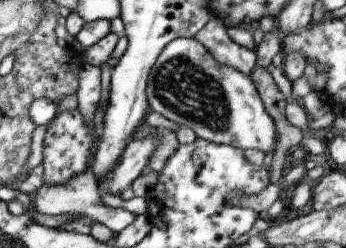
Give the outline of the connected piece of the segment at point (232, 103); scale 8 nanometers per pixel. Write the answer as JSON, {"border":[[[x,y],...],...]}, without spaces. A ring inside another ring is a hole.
{"border":[[[176,38],[158,55],[146,87],[150,110],[190,127],[201,138],[236,149],[257,149],[262,153],[274,151],[278,127],[261,100],[253,79],[218,63],[206,47],[194,38]]]}

